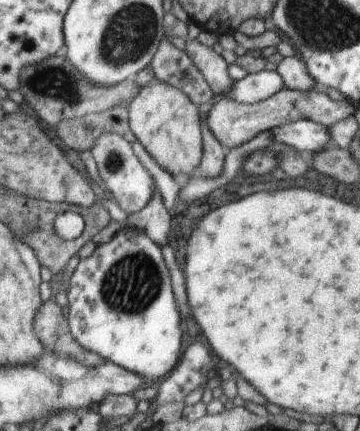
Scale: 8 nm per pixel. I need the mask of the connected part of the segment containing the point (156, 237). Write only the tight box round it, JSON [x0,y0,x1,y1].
[126,187,171,245]

